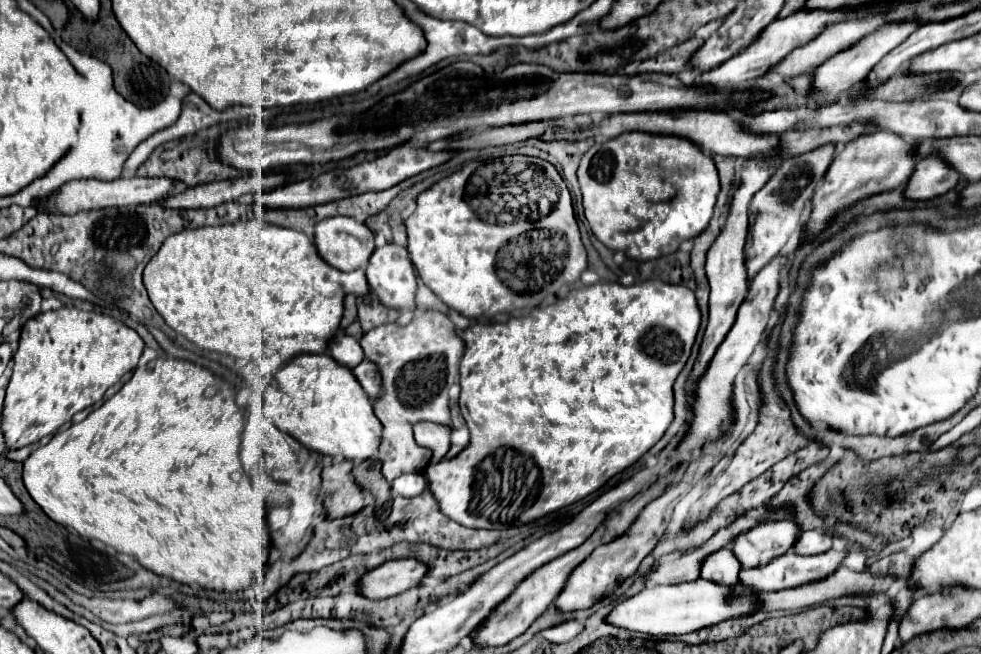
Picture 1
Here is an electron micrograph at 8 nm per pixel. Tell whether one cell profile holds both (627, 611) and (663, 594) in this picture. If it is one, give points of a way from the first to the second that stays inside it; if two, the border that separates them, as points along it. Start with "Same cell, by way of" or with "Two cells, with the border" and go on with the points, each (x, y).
Same cell, by way of (645, 606)

